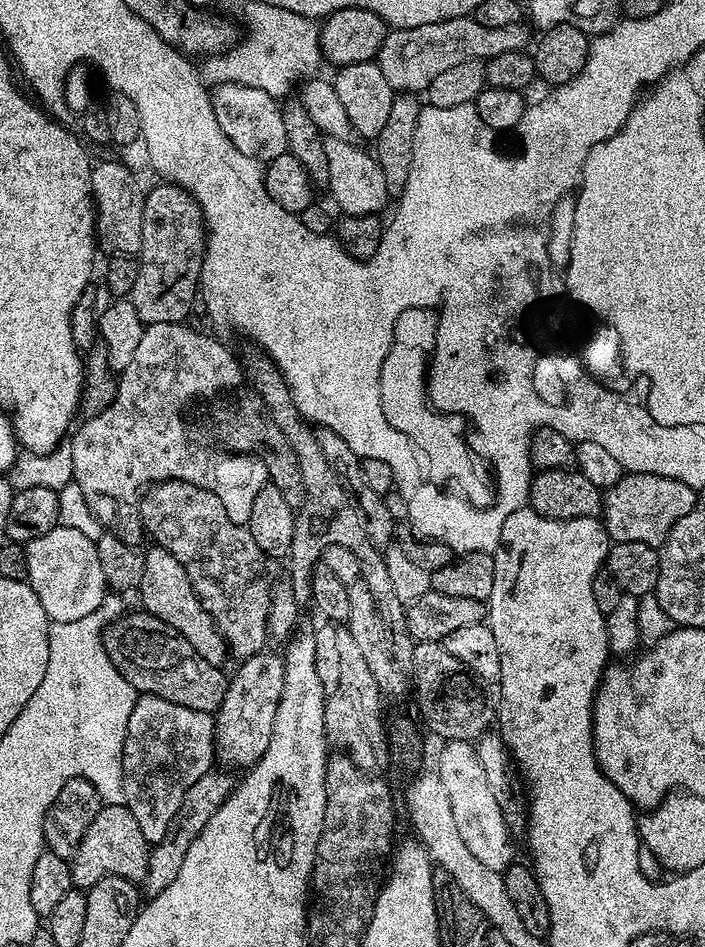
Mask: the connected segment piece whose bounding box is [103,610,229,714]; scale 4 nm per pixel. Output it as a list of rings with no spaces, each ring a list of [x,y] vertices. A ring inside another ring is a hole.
[[[143,610],[129,611],[112,621],[104,630],[104,648],[113,666],[130,682],[137,693],[166,698],[166,702],[178,702],[190,710],[202,710],[215,714],[226,698],[229,677],[224,668],[206,662],[178,630],[166,626],[158,618]]]

